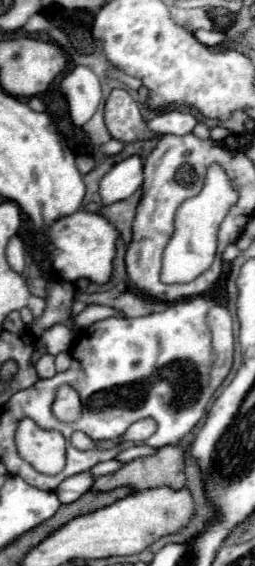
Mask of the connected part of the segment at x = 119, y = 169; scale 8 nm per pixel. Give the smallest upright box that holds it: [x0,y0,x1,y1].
[100,155,144,205]

